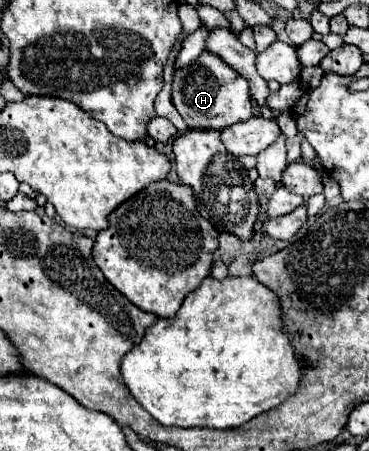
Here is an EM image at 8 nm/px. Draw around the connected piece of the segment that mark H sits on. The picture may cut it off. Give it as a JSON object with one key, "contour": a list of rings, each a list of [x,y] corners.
{"contour":[[[203,51],[197,61],[189,67],[177,69],[173,75],[173,105],[193,129],[225,129],[235,121],[245,121],[253,115],[251,109],[251,91],[247,81],[233,71],[229,65],[223,65],[219,57]]]}

